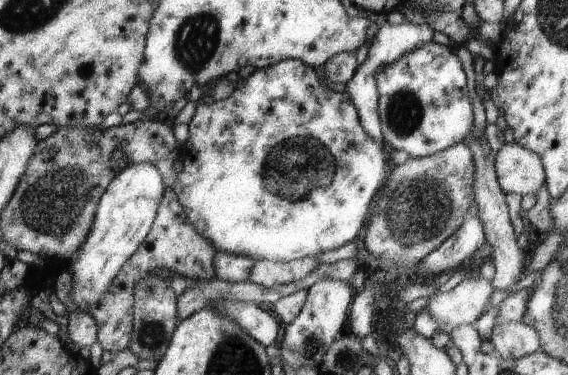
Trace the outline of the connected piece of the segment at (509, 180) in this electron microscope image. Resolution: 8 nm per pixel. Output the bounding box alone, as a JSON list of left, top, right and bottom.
[496,143,546,194]

